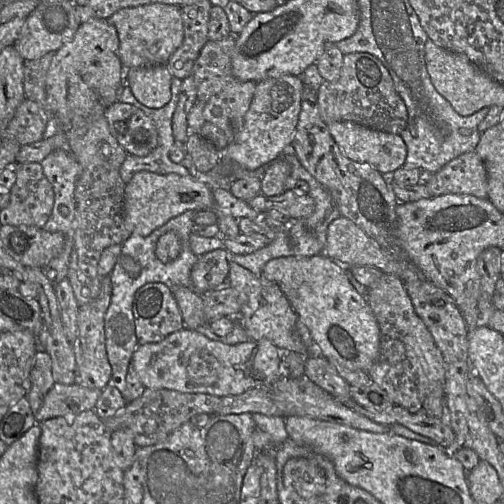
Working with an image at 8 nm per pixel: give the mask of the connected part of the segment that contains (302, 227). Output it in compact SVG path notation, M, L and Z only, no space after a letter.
M290 145L281 156L285 158L291 166L288 189L295 188L295 181L302 179L310 185L308 194L315 201L315 209L310 216L306 218L293 219L289 222L289 224L284 224L284 227L287 227L287 230L289 230L288 245L289 247L293 248L293 251L297 253L298 256L312 257L313 255L317 255L323 252L327 240L328 226L341 214L333 200L330 191L303 167Z

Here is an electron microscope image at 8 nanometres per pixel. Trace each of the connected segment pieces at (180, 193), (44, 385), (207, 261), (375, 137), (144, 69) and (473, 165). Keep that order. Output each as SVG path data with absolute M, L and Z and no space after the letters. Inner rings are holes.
M139 171L125 185L124 192L124 219L125 225L131 234L148 236L154 230L165 225L172 218L193 210L213 210L217 214L217 222L222 239L234 239L240 234L238 220L230 214L215 209L215 200L212 188L201 180L196 173L180 176L175 173L158 174L150 171Z
M38 348L35 353L30 378L31 388L27 397L30 408L35 414L43 405L48 392L55 383L52 374L52 361L44 349Z
M224 249L199 256L191 270L191 285L200 295L218 289L228 281L230 254Z
M352 121L327 124L328 130L343 154L356 162L368 163L385 176L390 176L402 167L407 156L407 147L398 134L374 130Z
M166 64L131 67L125 71L125 84L135 98L149 108L162 108L171 99L173 76Z
M476 151L466 152L452 159L423 180L430 195L469 194L488 198L487 171Z

